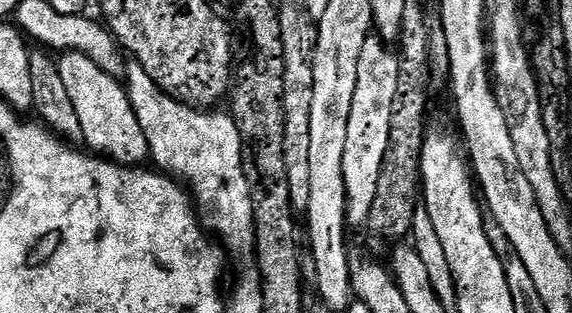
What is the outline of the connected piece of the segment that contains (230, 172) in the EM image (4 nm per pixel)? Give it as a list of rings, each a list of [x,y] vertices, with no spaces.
[[[136,62],[125,65],[124,87],[126,93],[130,95],[132,110],[136,112],[136,118],[140,122],[140,130],[144,130],[144,138],[148,138],[153,163],[158,163],[159,165],[155,165],[159,169],[165,170],[189,189],[203,225],[215,237],[219,236],[217,239],[221,247],[231,257],[234,255],[240,263],[253,265],[256,260],[258,239],[254,233],[254,211],[252,210],[250,187],[242,165],[242,135],[233,115],[225,111],[222,113],[218,112],[219,110],[191,108],[188,104],[173,100],[167,92],[160,90],[160,86],[156,86],[156,82],[152,82],[150,75]]]

